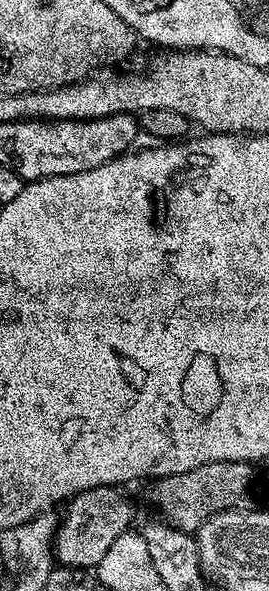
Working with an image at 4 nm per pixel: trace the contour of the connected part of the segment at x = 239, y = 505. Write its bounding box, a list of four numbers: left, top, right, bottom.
[153,461,253,531]

